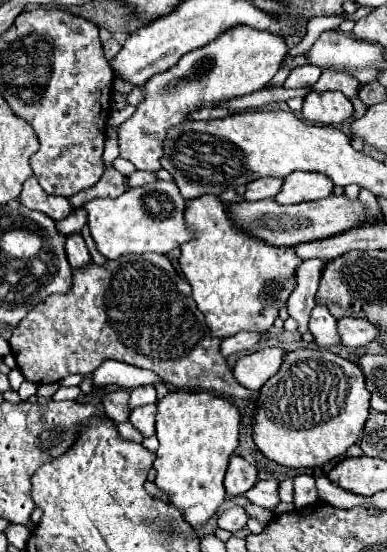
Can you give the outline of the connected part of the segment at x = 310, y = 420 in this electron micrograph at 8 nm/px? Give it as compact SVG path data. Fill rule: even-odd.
M300 348L286 354L282 368L260 388L256 400L256 416L252 424L252 438L258 450L280 466L286 468L318 468L336 456L344 456L346 450L362 436L364 422L370 414L370 392L364 386L364 374L356 364L340 358L326 348Z

